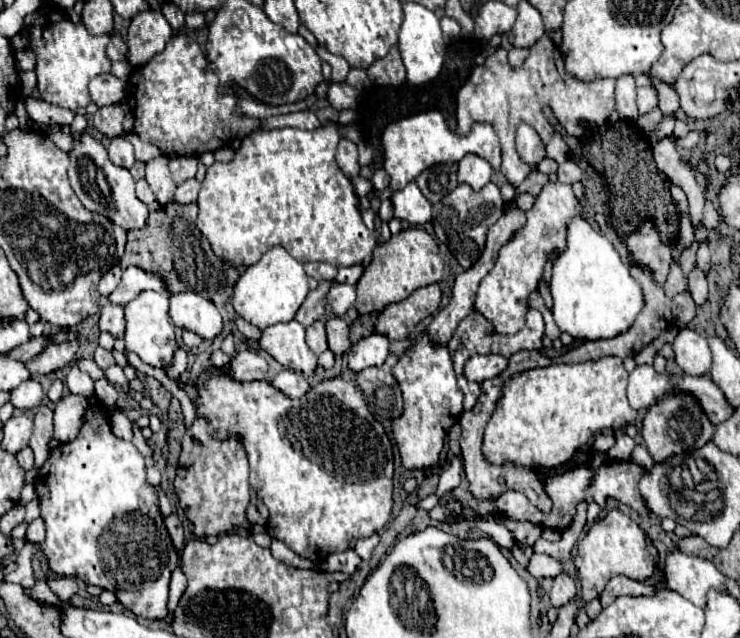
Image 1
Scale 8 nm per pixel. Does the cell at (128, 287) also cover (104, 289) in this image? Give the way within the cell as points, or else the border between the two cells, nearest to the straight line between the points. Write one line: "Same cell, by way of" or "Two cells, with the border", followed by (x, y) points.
Two cells, with the border (108, 298), (111, 295), (111, 292), (115, 290), (115, 288), (119, 285), (119, 282), (121, 281), (122, 269)

